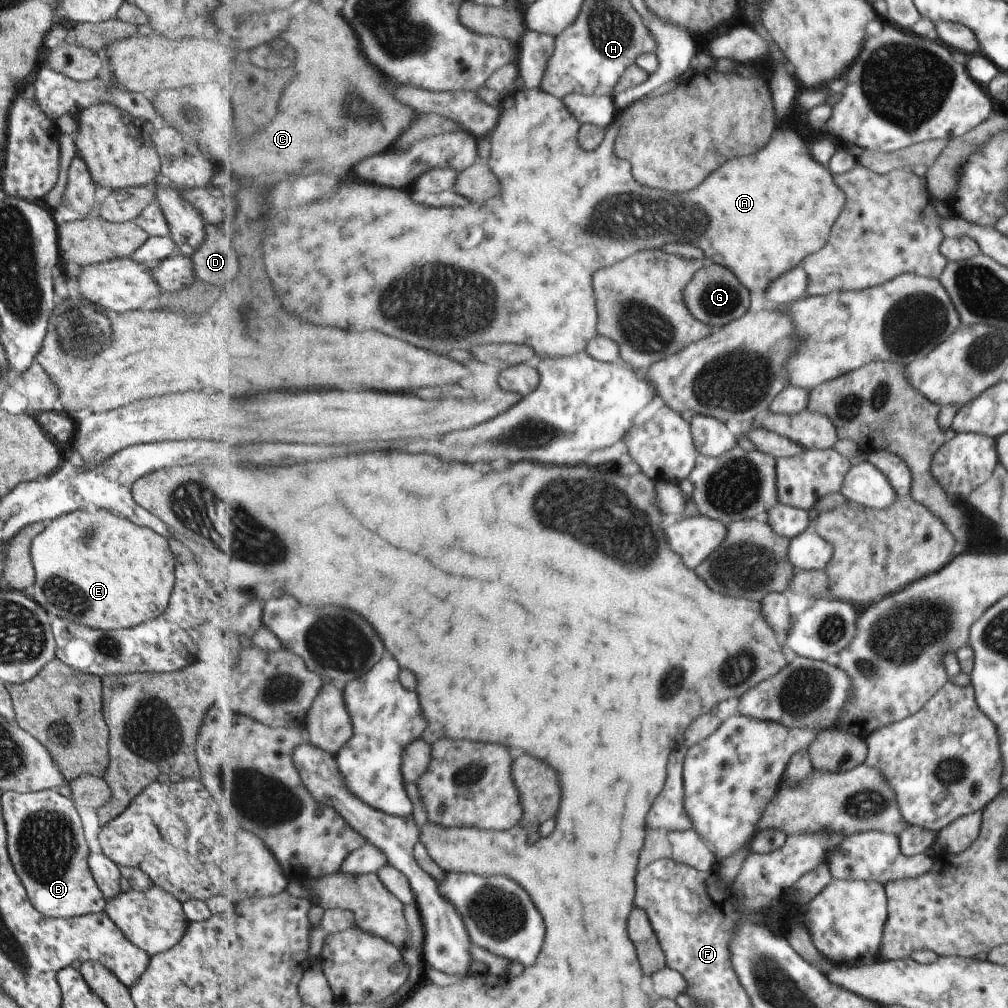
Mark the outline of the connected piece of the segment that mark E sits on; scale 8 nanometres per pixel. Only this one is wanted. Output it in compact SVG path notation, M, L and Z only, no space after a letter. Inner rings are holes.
M97 509L94 512L77 511L64 515L59 515L31 541L29 547L30 559L34 568L34 586L32 599L49 615L78 624L90 629L110 631L126 629L147 622L149 619L157 618L166 608L174 590L174 568L175 557L169 549L167 539L159 536L150 528L137 526L130 520L119 515L114 515L112 511Z

